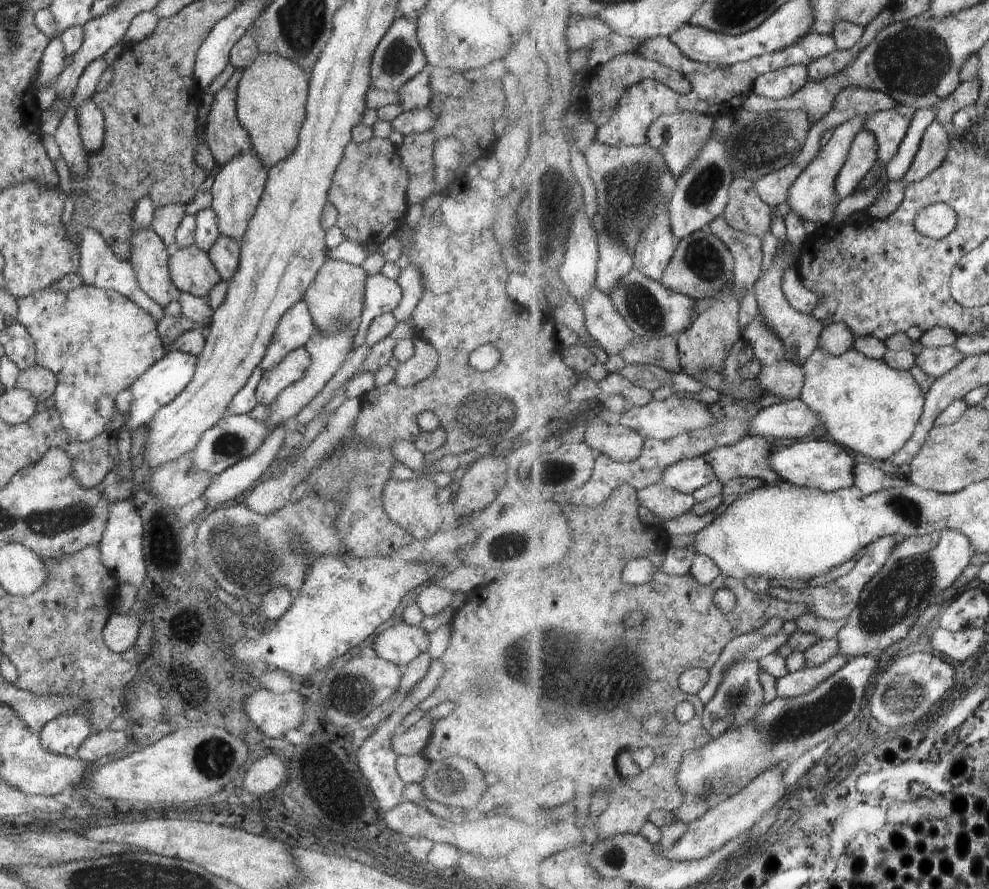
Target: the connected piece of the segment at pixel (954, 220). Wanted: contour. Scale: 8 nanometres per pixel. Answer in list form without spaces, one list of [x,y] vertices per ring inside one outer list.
[[[936,203],[922,210],[915,220],[915,226],[925,234],[935,239],[950,236],[959,225],[959,214],[948,203]]]

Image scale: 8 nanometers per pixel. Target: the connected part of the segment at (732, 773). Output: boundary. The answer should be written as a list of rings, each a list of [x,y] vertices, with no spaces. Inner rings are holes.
[[[882,655],[856,657],[814,692],[800,698],[777,696],[765,704],[757,724],[746,724],[742,730],[730,730],[706,744],[700,752],[687,752],[680,770],[680,784],[686,790],[688,800],[716,806],[764,772],[780,766],[782,762],[802,759],[822,742],[848,728],[867,702],[866,691],[872,687],[870,678],[879,672],[880,666],[888,663],[886,659]]]

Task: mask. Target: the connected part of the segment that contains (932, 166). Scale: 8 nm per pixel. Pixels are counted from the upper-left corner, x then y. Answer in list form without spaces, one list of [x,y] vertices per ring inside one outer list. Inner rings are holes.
[[[934,121],[925,134],[920,152],[906,180],[903,181],[910,186],[910,184],[922,182],[928,176],[932,176],[932,173],[944,164],[950,152],[950,146],[952,146],[951,135],[942,123]]]

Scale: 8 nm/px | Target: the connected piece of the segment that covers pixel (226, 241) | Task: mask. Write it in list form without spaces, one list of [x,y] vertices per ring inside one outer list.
[[[219,234],[218,240],[207,253],[221,279],[230,282],[240,262],[239,242],[236,242],[234,238],[224,238],[222,234]]]

